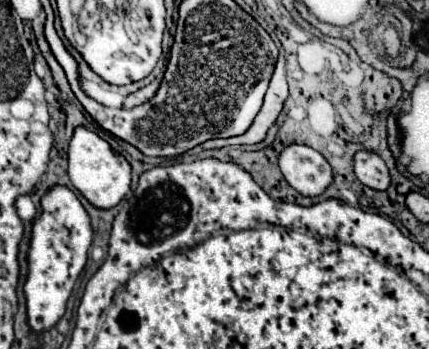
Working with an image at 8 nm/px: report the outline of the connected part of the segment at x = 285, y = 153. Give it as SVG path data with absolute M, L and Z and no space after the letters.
M290 144L280 152L280 170L302 196L318 196L332 182L332 168L326 158L304 144Z

